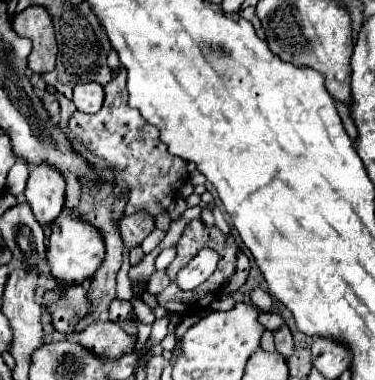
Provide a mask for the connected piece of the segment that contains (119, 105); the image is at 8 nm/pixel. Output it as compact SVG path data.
M121 68L115 76L105 84L105 102L97 114L75 112L69 118L69 134L85 146L95 156L109 162L113 170L113 188L127 192L127 204L123 216L131 216L137 212L147 212L153 218L169 208L175 198L177 182L187 176L187 162L179 156L169 154L167 146L159 140L159 130L149 124L139 110L127 106L127 70Z

